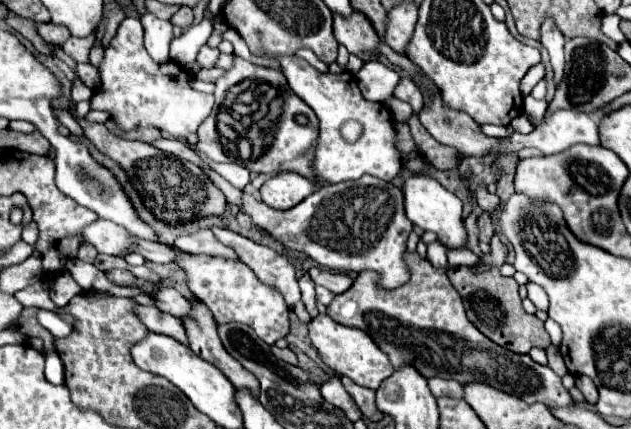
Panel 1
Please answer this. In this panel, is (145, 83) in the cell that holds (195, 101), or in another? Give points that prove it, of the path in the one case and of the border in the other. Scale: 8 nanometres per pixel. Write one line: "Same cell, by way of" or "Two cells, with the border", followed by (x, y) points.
Same cell, by way of (170, 97)

